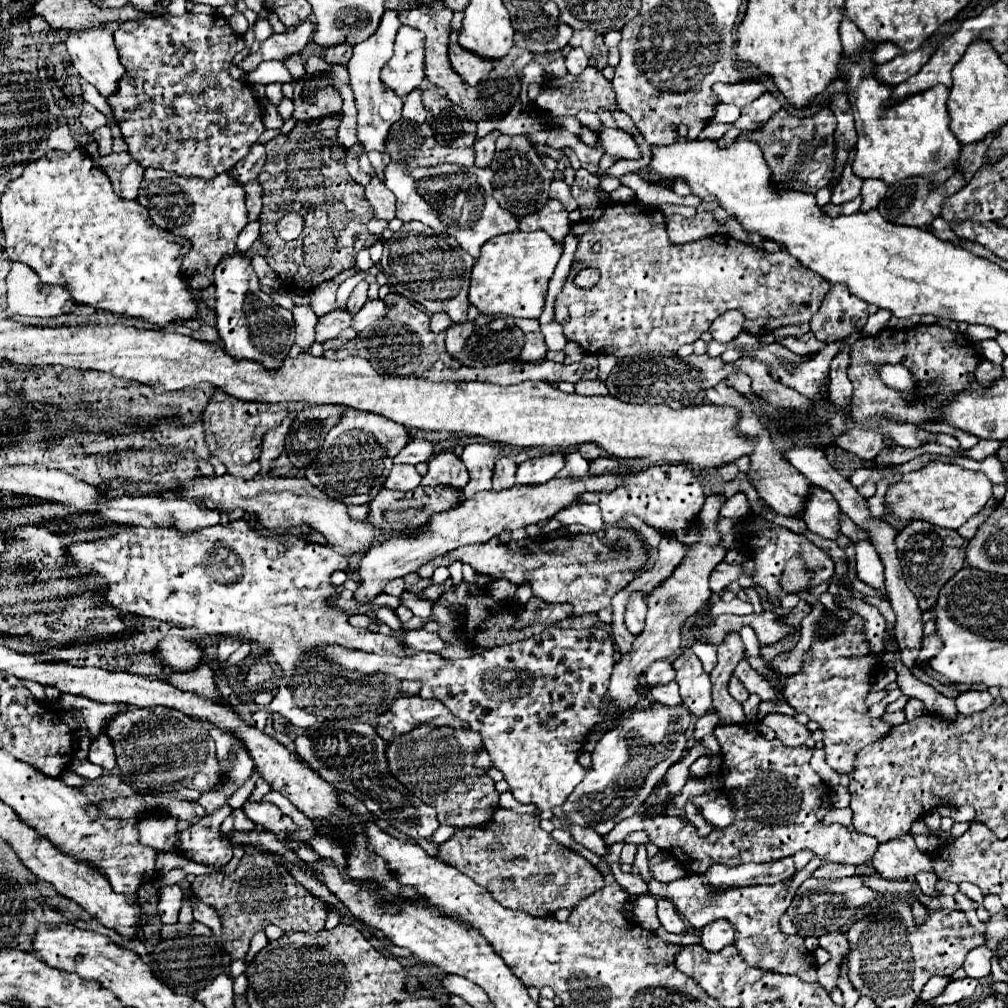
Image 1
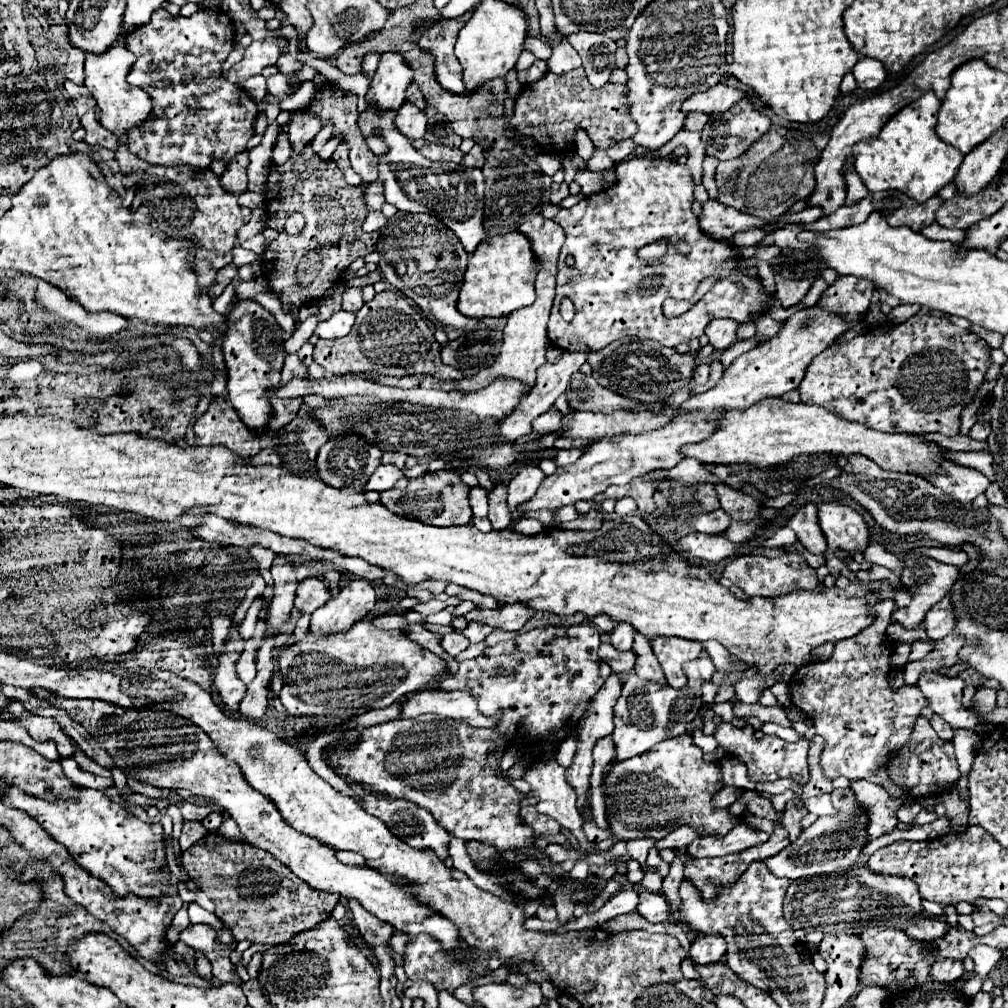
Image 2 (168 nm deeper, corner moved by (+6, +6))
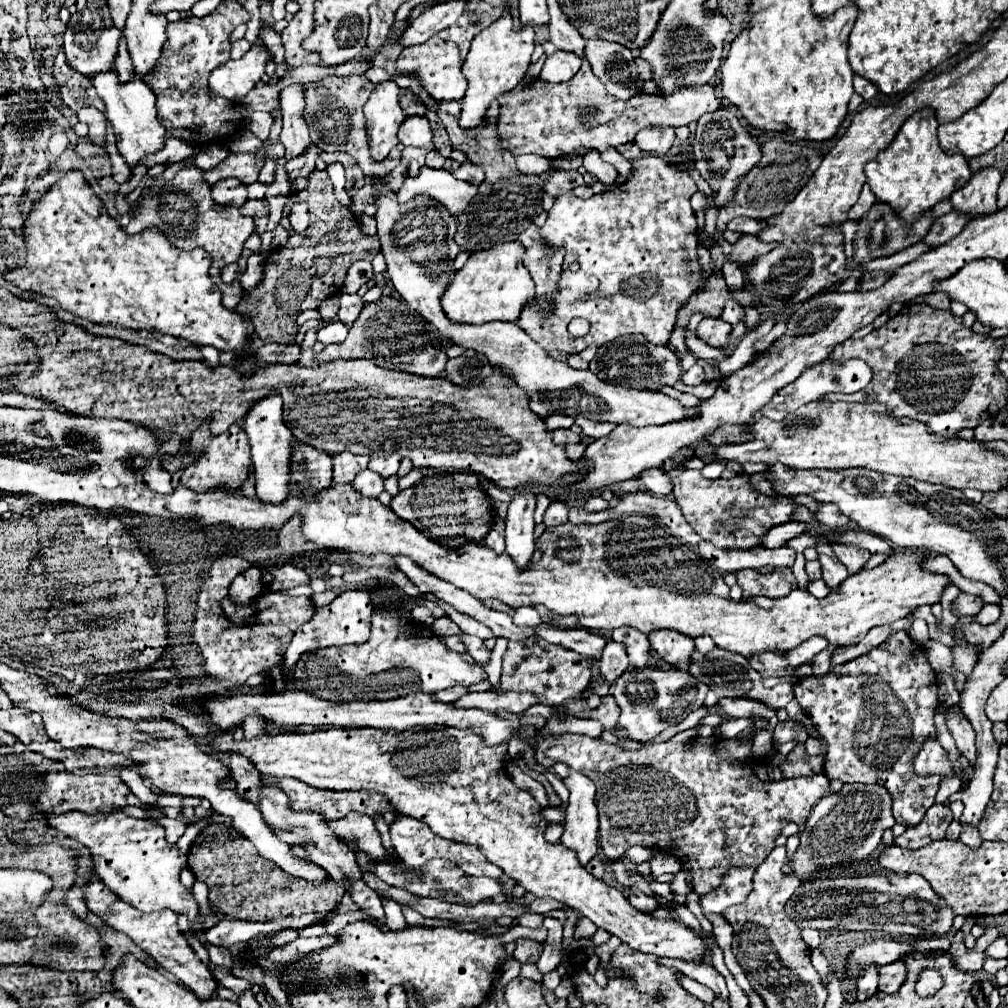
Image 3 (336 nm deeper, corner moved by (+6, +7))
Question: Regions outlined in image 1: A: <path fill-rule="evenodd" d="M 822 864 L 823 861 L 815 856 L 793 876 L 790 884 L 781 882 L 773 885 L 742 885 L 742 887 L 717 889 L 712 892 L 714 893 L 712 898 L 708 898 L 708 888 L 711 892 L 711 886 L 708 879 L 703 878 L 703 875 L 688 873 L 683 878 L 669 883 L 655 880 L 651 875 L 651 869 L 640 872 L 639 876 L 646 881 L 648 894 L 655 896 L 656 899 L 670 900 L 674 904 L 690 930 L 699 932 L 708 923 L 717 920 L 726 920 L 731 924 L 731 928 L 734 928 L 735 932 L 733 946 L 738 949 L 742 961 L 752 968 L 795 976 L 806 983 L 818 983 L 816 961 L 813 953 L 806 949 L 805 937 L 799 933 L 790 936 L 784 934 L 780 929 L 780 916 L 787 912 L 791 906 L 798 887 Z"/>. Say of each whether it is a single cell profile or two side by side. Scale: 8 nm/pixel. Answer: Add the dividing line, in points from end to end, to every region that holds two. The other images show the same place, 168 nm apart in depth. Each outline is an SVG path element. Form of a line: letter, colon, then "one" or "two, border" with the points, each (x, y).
A: one

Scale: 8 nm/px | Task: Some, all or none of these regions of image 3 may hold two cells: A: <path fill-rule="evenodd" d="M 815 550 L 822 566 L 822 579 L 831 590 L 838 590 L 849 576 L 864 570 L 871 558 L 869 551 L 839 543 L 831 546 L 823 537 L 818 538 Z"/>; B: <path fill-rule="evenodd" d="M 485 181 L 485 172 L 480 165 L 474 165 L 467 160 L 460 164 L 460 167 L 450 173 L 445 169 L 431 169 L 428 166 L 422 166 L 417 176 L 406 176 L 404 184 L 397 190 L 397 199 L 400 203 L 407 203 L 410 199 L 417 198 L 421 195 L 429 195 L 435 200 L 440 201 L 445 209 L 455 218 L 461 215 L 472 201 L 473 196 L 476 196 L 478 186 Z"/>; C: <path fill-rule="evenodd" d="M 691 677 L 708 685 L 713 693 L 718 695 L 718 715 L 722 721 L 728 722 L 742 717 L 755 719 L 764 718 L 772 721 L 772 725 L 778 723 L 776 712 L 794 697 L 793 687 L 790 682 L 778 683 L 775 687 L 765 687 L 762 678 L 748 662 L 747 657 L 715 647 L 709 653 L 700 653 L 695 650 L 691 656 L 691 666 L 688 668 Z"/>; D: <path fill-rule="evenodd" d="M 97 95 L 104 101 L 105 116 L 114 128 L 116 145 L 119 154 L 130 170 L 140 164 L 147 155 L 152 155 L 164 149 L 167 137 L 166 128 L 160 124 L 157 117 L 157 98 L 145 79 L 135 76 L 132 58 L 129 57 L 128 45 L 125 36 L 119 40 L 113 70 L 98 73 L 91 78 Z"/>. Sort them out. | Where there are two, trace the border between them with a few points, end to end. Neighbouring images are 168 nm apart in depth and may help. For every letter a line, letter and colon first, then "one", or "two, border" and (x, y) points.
A: two, border (832, 546), (833, 553), (849, 575)
B: two, border (453, 174), (455, 178), (465, 180), (477, 186)
C: two, border (719, 698), (721, 696), (731, 696), (759, 700), (776, 711)
D: two, border (113, 70), (120, 83), (127, 82), (134, 75)

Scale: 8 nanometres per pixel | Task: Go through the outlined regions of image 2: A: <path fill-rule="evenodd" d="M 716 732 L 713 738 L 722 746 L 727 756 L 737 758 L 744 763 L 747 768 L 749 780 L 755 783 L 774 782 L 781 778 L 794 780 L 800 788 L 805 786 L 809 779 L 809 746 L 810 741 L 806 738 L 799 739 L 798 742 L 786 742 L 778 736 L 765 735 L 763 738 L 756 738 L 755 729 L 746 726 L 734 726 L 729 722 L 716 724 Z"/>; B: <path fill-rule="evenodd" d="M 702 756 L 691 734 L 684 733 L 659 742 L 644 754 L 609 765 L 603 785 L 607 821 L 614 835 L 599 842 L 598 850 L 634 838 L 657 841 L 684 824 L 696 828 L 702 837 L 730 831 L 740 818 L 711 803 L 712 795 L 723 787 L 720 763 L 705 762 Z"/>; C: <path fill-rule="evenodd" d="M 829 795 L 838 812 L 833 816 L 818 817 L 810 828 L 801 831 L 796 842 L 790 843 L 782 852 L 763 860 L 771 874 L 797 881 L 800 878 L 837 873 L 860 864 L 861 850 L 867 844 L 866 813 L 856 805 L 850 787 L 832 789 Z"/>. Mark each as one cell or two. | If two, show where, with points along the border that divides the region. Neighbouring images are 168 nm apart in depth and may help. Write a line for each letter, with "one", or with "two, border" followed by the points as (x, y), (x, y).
A: one
B: one
C: one

